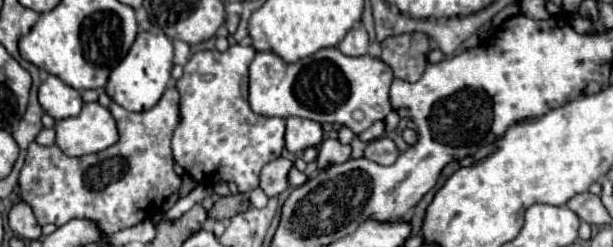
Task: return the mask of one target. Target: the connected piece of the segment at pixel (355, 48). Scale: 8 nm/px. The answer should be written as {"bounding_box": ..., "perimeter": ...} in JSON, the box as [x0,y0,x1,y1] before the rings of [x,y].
{"bounding_box":[339,25,369,57],"perimeter":[[[363,25],[353,27],[345,35],[345,39],[339,43],[339,51],[345,53],[345,55],[351,55],[351,57],[365,55],[367,53],[367,47],[369,47],[369,37],[367,37],[367,31],[363,29]]]}

